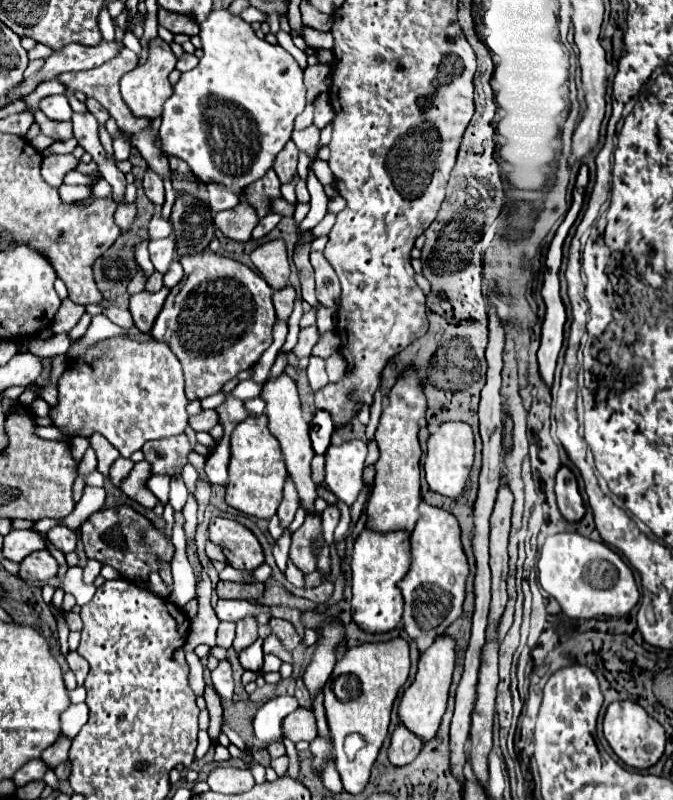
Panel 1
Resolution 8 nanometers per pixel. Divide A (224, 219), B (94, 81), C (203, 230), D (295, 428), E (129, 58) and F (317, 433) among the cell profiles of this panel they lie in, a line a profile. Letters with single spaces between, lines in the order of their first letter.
A
B E
C
D
F

